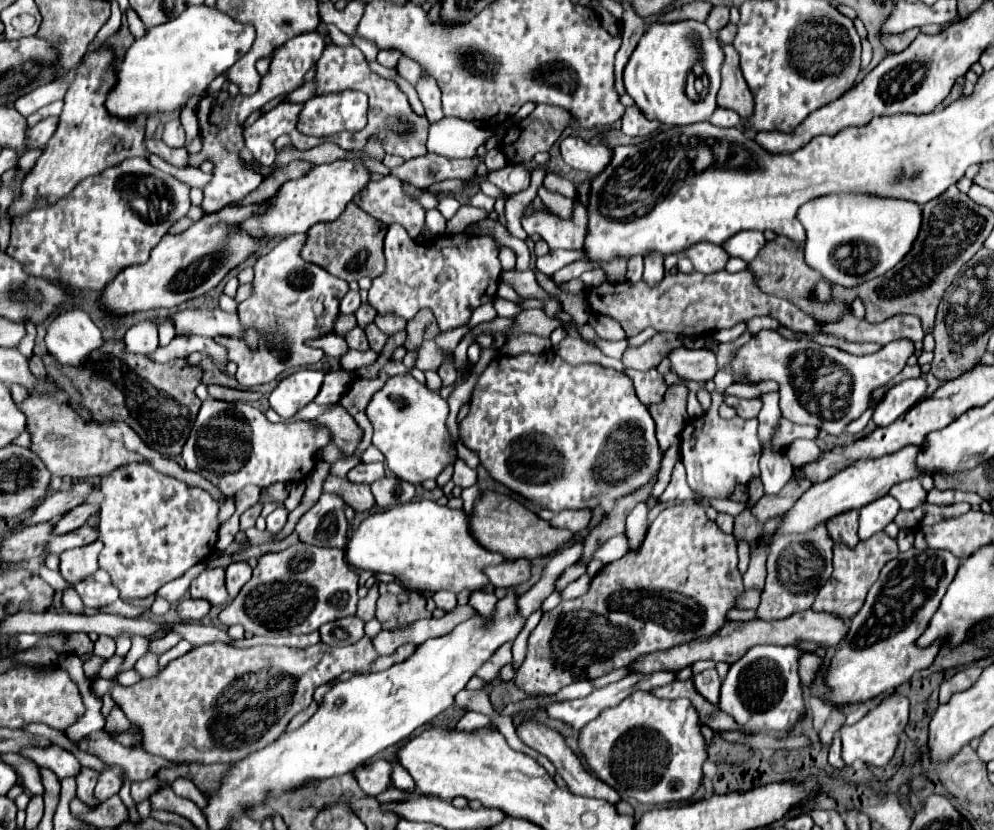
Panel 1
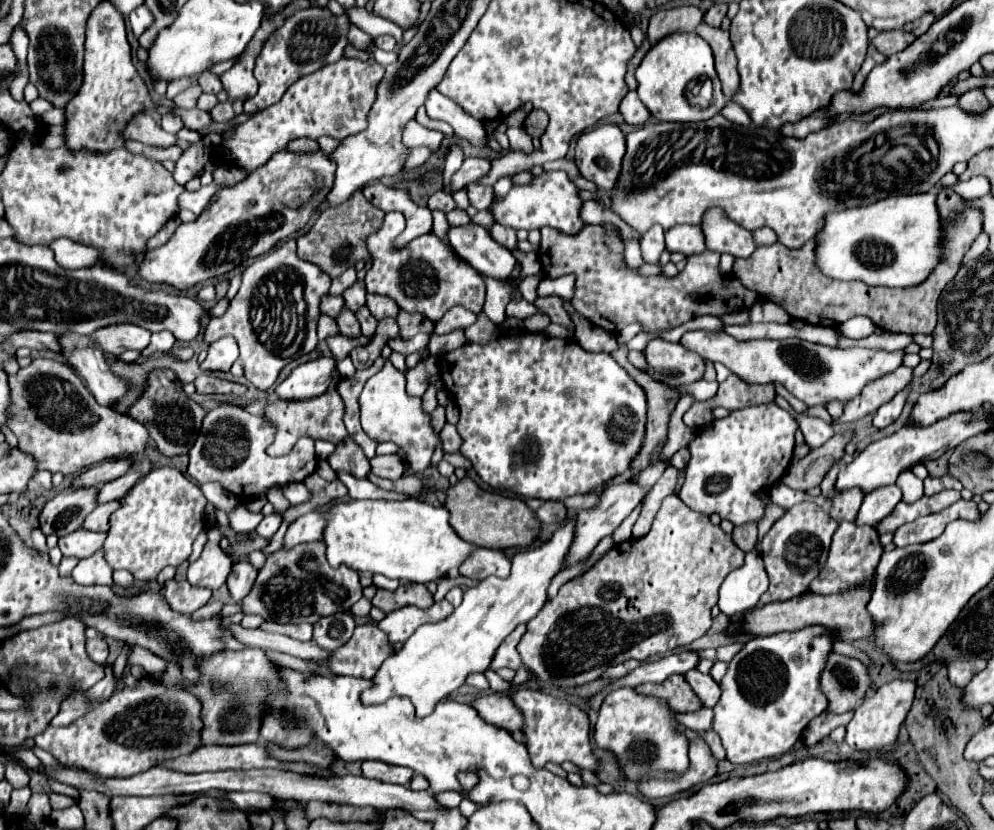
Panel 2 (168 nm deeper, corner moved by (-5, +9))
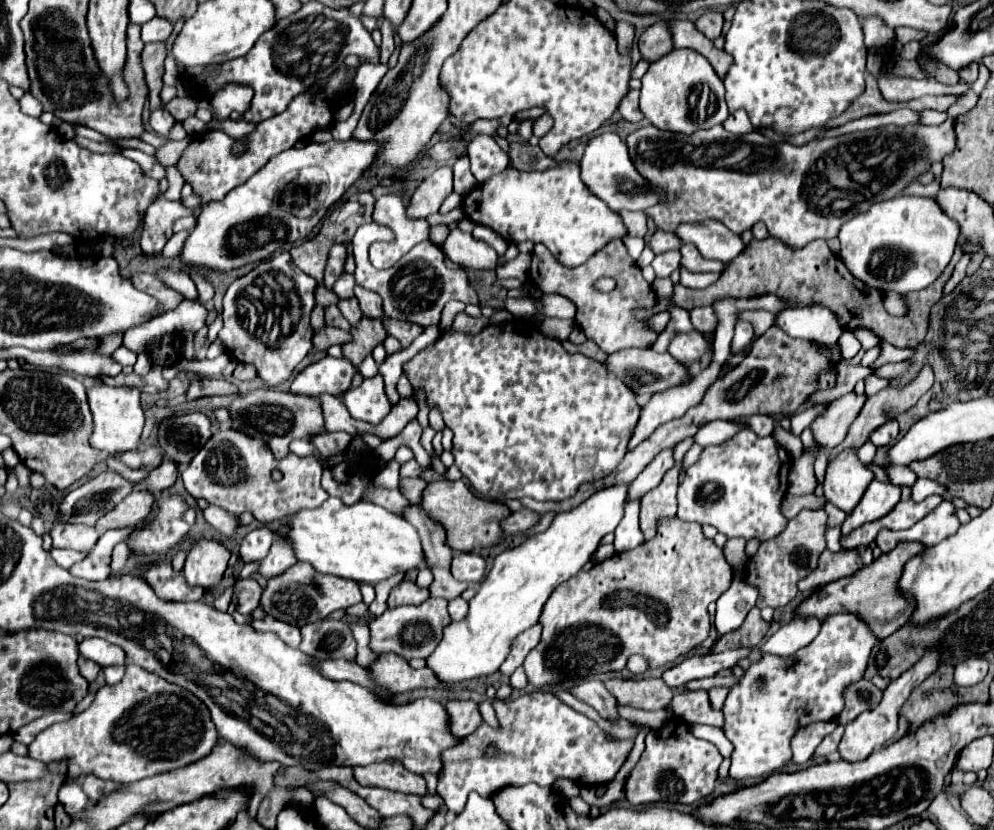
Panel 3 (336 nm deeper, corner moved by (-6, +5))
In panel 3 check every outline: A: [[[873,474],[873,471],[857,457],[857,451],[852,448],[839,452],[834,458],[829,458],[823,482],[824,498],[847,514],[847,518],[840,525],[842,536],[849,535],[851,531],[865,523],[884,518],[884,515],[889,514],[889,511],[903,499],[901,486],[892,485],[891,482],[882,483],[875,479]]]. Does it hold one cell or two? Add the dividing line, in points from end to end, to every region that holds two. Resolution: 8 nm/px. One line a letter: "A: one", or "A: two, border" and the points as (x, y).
A: two, border (874, 478), (867, 485), (856, 505), (848, 514)

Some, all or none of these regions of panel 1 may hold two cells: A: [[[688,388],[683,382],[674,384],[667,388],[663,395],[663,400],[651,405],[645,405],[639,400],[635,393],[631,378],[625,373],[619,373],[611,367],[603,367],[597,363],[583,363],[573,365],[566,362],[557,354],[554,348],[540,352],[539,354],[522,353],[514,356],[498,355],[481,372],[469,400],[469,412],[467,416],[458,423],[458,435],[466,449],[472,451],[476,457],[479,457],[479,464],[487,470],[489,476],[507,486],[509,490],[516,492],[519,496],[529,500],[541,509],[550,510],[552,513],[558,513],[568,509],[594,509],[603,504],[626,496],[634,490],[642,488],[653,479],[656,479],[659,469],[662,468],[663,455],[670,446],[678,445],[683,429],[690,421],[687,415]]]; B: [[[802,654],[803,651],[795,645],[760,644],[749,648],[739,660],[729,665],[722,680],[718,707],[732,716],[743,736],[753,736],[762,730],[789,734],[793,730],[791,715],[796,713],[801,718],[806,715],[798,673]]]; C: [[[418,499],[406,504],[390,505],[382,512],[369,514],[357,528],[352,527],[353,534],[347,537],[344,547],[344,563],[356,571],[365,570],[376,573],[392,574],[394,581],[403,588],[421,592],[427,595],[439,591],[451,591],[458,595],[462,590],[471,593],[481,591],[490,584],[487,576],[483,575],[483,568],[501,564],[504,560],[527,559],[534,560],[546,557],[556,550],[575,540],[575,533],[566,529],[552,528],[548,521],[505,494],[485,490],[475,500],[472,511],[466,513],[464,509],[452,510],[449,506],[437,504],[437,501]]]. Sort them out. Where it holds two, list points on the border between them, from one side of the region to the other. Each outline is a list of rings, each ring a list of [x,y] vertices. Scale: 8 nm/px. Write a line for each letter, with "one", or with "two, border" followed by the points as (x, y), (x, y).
A: two, border (648, 405), (647, 410), (654, 423), (654, 438), (659, 450), (663, 454)
B: one
C: two, border (468, 513), (467, 527), (469, 533), (485, 549), (497, 552), (505, 559)

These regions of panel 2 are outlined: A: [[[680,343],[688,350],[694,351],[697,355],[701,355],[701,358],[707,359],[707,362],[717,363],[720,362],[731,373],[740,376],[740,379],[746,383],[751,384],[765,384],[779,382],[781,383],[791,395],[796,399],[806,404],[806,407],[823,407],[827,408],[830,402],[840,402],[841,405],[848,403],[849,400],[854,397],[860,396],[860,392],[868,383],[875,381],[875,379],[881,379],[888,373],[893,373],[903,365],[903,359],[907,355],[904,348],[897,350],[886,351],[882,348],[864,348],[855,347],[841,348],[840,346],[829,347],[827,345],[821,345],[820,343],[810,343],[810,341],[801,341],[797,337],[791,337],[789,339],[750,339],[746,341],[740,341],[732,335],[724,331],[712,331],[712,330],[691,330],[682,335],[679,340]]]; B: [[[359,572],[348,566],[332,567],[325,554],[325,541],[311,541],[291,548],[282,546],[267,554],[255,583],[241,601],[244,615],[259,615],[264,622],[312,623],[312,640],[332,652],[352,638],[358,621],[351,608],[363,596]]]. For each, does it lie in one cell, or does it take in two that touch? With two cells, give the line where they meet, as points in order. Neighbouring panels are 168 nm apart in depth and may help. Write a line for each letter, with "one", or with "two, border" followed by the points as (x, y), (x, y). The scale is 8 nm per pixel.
A: one
B: two, border (350, 612), (342, 611), (327, 614), (312, 623)

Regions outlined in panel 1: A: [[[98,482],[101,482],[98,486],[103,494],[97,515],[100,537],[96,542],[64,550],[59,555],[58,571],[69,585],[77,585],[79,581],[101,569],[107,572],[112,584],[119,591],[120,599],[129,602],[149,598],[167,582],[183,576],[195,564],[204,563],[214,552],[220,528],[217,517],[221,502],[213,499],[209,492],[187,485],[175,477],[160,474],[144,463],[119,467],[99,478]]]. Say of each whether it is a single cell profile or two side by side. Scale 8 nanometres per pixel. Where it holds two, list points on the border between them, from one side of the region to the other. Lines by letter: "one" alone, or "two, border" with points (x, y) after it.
A: two, border (97, 539), (102, 544), (97, 557), (99, 568)

